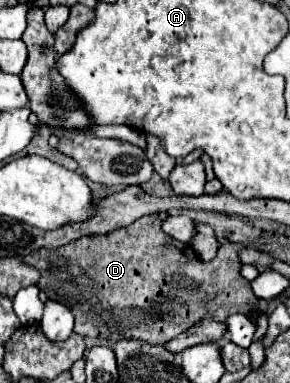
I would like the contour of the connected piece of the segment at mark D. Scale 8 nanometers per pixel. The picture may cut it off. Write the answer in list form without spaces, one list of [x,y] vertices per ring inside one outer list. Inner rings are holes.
[[[151,214],[129,224],[125,232],[123,228],[117,228],[109,234],[77,238],[61,248],[35,250],[33,254],[25,256],[23,262],[33,262],[33,266],[41,270],[41,280],[45,282],[47,296],[51,300],[59,300],[73,310],[75,332],[93,338],[107,338],[111,342],[135,338],[147,344],[167,344],[177,334],[197,324],[203,316],[213,316],[215,320],[223,322],[229,318],[229,314],[249,314],[249,310],[257,306],[259,298],[253,294],[251,282],[241,276],[243,262],[239,254],[243,248],[247,248],[247,244],[229,242],[219,248],[215,262],[203,262],[189,244],[181,244],[165,234],[161,228],[161,218]],[[187,254],[193,254],[193,260],[187,262]],[[187,280],[195,280],[193,288]]]

